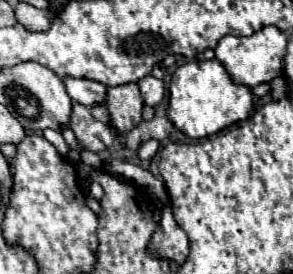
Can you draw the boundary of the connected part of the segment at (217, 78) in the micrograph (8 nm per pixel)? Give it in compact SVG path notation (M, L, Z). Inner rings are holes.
M215 59L185 63L171 77L167 119L191 139L213 135L237 121L243 121L249 115L251 107L251 89L245 89L243 85L233 85L233 81L225 77L225 69L221 69L221 63Z

